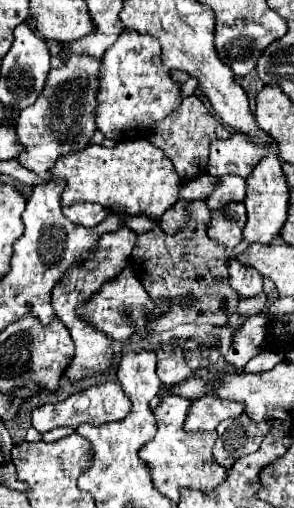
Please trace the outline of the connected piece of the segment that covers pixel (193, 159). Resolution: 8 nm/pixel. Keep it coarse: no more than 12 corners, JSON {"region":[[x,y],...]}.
{"region":[[188,95],[148,141],[180,179],[206,167],[214,139],[232,133]]}

